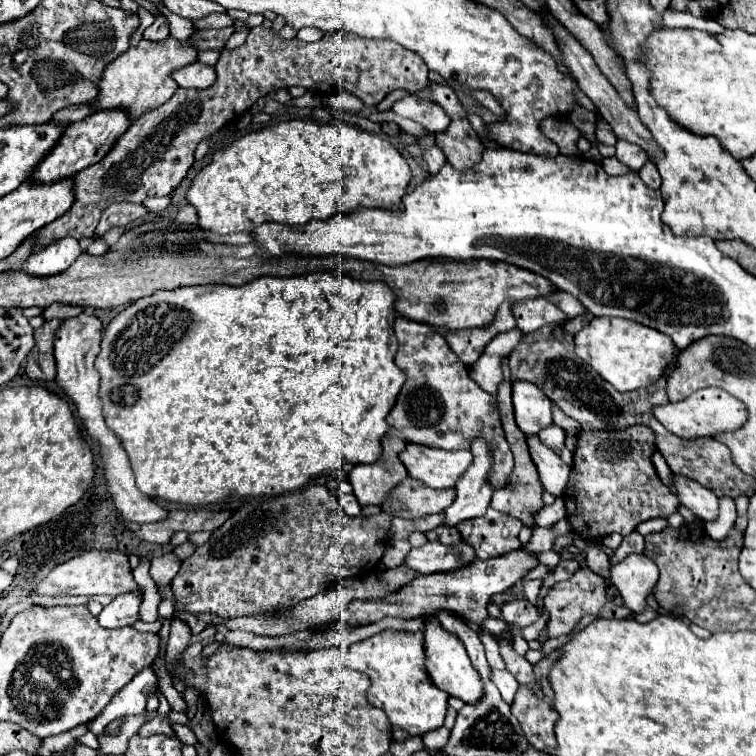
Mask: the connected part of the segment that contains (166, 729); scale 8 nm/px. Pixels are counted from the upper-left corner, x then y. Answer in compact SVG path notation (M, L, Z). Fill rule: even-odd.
M157 687L155 694L160 702L160 706L157 710L157 716L153 720L145 723L139 729L138 733L143 736L163 734L172 737L175 734L168 720L168 715L171 711L170 706L166 698L163 696L162 692L160 691L159 687Z

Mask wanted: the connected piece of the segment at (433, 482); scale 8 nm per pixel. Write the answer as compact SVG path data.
M407 443L399 459L409 471L409 477L423 481L433 489L455 487L459 477L473 463L473 455L469 449L445 451L417 443Z

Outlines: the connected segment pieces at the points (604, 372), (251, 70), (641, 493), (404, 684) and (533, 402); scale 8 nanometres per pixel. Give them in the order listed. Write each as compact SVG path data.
M593 317L593 321L575 335L575 353L623 393L649 387L661 379L665 369L671 365L675 345L671 343L669 335L663 335L651 327L643 327L641 323L631 323L629 319L617 317Z
M251 27L247 41L239 47L239 49L223 49L221 57L215 65L217 71L217 81L207 87L207 89L177 89L175 95L163 103L163 107L155 107L155 111L147 111L147 115L143 115L143 119L139 119L139 123L133 123L125 135L119 139L119 143L115 143L115 147L95 165L79 171L75 175L75 203L73 207L61 215L59 219L55 219L53 223L45 225L43 229L37 231L37 245L47 245L51 243L51 239L61 239L61 237L93 237L95 235L95 227L101 219L101 213L105 211L107 205L117 203L117 201L129 201L129 203L143 203L145 197L165 197L169 195L179 183L181 179L187 175L189 167L193 165L193 155L195 155L195 147L197 143L219 131L223 125L229 125L233 121L239 119L239 115L243 111L247 111L259 97L277 91L277 89L287 89L293 85L301 85L305 89L313 89L317 93L329 95L335 91L349 91L353 95L357 95L363 105L367 109L377 107L383 97L393 91L393 89L407 89L411 93L423 91L423 87L427 87L429 79L427 79L427 65L423 63L423 59L419 59L419 55L415 55L413 51L407 51L405 47L401 47L395 41L389 39L365 39L359 37L355 33L347 33L347 31L335 31L335 33L325 33L325 37L317 43L303 43L297 39L285 41L279 33L275 33L269 27Z
M645 425L629 427L625 431L581 431L577 435L565 507L567 519L579 535L585 539L597 539L609 533L629 535L639 523L653 517L669 517L677 511L679 499L661 483L651 463L655 449L655 433Z
M383 631L365 641L353 643L345 653L345 665L369 675L371 687L367 691L367 699L373 707L387 713L393 741L407 741L443 725L449 695L437 689L427 675L421 633Z
M513 383L513 407L515 421L525 435L537 435L541 429L553 425L553 403L533 383Z

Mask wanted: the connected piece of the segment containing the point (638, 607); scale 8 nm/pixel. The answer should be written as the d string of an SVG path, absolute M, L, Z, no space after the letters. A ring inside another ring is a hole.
M627 555L611 567L609 579L619 589L625 607L633 613L641 613L647 607L647 597L653 595L659 569L647 555Z

